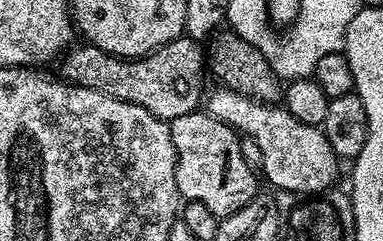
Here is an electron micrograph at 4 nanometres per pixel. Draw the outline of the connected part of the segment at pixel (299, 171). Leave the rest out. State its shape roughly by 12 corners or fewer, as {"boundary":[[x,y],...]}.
{"boundary":[[208,92],[204,110],[246,131],[281,191],[328,192],[339,160],[321,127],[284,106]]}

